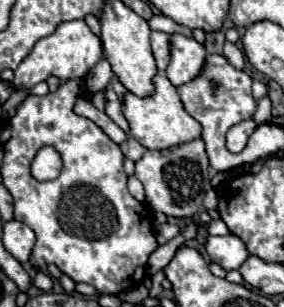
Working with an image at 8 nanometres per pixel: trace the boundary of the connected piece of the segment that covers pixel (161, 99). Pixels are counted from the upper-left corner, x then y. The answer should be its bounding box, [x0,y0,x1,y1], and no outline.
[121,73,201,149]

